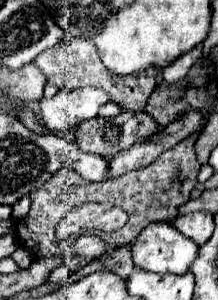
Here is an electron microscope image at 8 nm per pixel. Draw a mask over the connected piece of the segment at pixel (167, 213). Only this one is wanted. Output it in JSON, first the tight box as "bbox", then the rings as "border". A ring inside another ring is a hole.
{"bbox":[16,134,202,258],"border":[[[192,134],[192,136],[188,136],[188,138],[186,138],[186,140],[182,140],[182,142],[180,142],[180,144],[178,144],[178,146],[174,146],[174,148],[172,148],[172,150],[166,150],[166,152],[164,152],[164,154],[162,154],[162,156],[160,156],[160,158],[158,158],[158,160],[156,160],[156,162],[153,162],[152,164],[150,164],[149,166],[145,167],[145,168],[140,168],[138,170],[134,170],[134,171],[130,171],[127,172],[125,174],[122,174],[122,176],[120,176],[120,178],[114,178],[114,180],[112,180],[112,182],[110,182],[110,180],[106,180],[106,182],[88,182],[88,180],[84,180],[84,178],[80,178],[80,176],[78,176],[78,172],[76,172],[76,170],[72,170],[72,168],[62,168],[62,170],[58,170],[58,172],[56,172],[56,174],[52,174],[52,178],[50,178],[50,180],[48,180],[48,182],[46,182],[46,184],[44,184],[44,186],[42,186],[42,188],[38,188],[38,190],[34,190],[34,192],[30,192],[30,198],[32,198],[32,208],[30,208],[30,214],[28,214],[28,216],[26,216],[26,218],[24,218],[24,220],[18,220],[18,222],[16,222],[16,234],[18,234],[18,242],[20,242],[20,244],[22,244],[22,246],[24,246],[24,248],[26,248],[26,250],[28,250],[28,252],[30,252],[30,248],[32,248],[32,252],[34,252],[34,256],[36,256],[36,258],[46,258],[46,256],[52,256],[52,254],[54,254],[54,252],[56,252],[56,250],[58,250],[58,248],[60,248],[60,238],[56,238],[56,226],[58,226],[58,224],[60,224],[60,220],[62,220],[62,218],[64,218],[64,214],[68,214],[68,210],[72,210],[72,208],[76,208],[76,206],[82,206],[82,204],[84,204],[84,202],[114,202],[114,204],[118,204],[118,206],[120,206],[120,208],[122,208],[122,210],[124,210],[124,212],[128,212],[128,224],[130,224],[130,226],[138,226],[138,228],[126,228],[126,224],[124,224],[124,228],[122,228],[122,230],[118,230],[118,236],[116,236],[116,238],[122,238],[122,240],[120,240],[120,242],[122,242],[122,244],[130,244],[130,242],[132,242],[132,240],[134,240],[134,238],[136,238],[136,236],[138,236],[138,234],[140,234],[140,230],[142,230],[142,228],[144,228],[144,226],[148,226],[148,224],[150,224],[150,222],[158,222],[158,220],[166,220],[166,222],[170,222],[170,220],[174,220],[174,218],[176,218],[176,210],[178,210],[178,206],[180,206],[180,204],[184,204],[184,202],[188,202],[188,200],[190,200],[190,190],[192,190],[192,188],[194,188],[194,184],[196,184],[196,174],[198,174],[198,172],[200,172],[200,168],[202,168],[202,164],[200,164],[200,162],[198,162],[198,158],[194,158],[194,156],[192,156],[192,154],[194,154],[194,150],[192,150],[192,146],[194,146],[194,142],[196,142],[196,138],[198,138],[198,136],[196,136],[196,134]],[[154,182],[156,182],[156,184],[158,184],[158,182],[160,182],[160,184],[164,184],[164,182],[172,182],[172,186],[170,186],[170,188],[168,188],[168,190],[164,190],[164,186],[156,186],[156,188],[154,188],[154,185],[146,185],[146,184],[154,184]]]}

